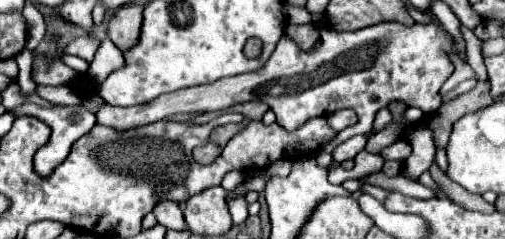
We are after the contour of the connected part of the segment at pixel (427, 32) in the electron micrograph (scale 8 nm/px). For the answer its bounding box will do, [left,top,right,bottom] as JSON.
[95,22,459,154]

